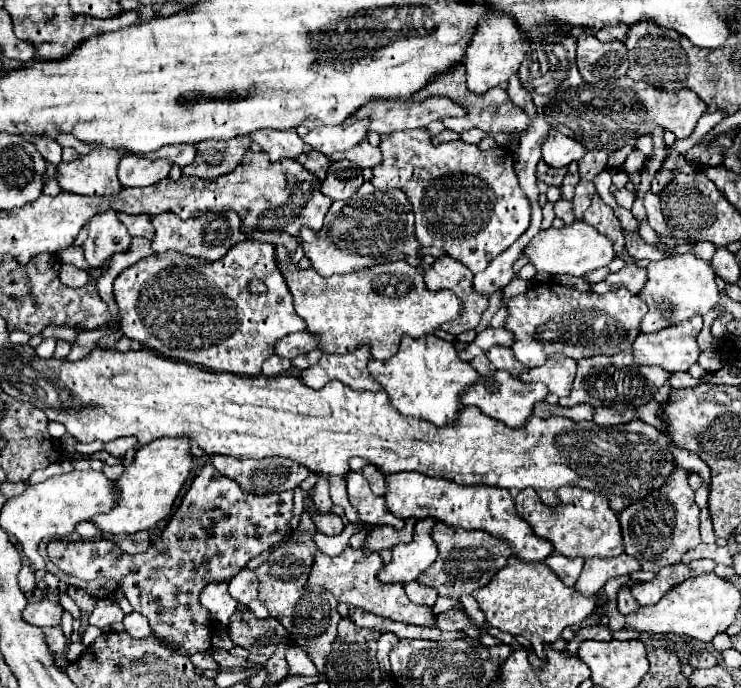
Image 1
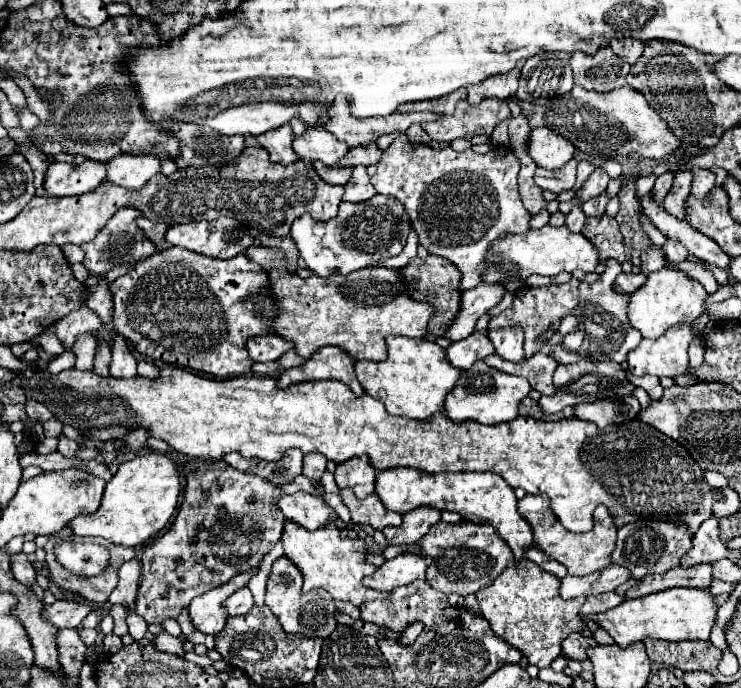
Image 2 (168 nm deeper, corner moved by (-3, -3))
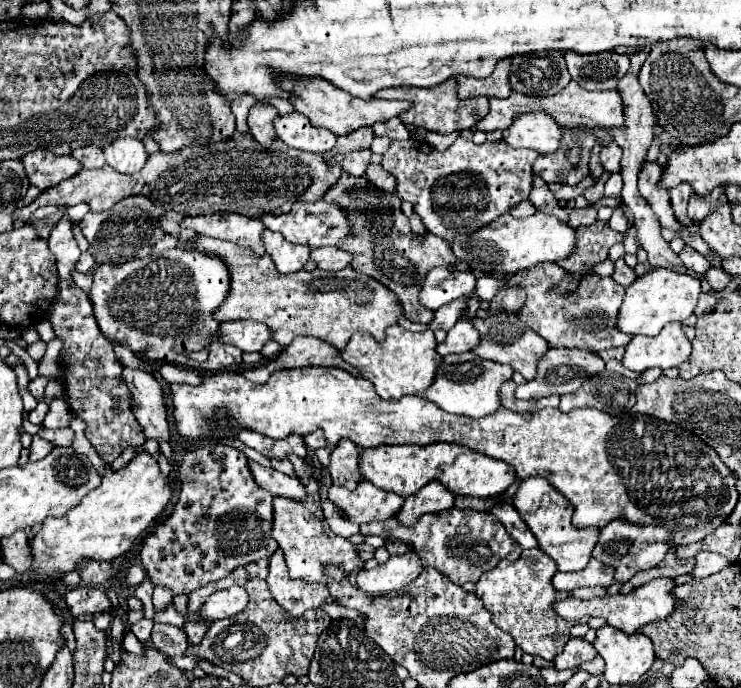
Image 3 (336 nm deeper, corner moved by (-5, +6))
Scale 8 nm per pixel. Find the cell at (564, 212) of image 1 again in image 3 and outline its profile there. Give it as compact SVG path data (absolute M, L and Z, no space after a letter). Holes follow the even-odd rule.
M586 206L586 208L578 208L578 210L572 210L572 212L570 212L568 226L578 228L578 226L594 224L594 222L596 222L596 210L594 210L592 206Z

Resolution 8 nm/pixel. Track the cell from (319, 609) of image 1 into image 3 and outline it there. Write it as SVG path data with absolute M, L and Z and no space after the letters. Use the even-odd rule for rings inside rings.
M280 548L270 558L270 574L266 582L274 600L292 616L302 616L306 610L318 610L324 602L332 600L324 584L308 584L290 578Z

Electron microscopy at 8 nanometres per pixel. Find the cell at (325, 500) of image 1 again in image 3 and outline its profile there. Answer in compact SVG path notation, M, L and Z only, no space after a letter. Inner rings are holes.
M316 430L316 432L308 434L308 436L304 436L304 442L306 442L306 446L312 452L316 452L318 448L324 448L326 446L326 438L324 438L324 432L322 430Z

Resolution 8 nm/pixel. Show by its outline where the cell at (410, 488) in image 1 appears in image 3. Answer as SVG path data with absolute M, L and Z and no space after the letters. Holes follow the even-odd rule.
M438 442L426 448L404 444L404 446L380 446L374 450L362 450L360 472L374 486L400 494L404 498L416 494L422 486L426 486L432 480L442 482L456 496L496 498L502 496L508 490L508 486L516 480L516 472L512 470L512 466L488 458L486 454L474 452L470 448L454 446L446 442Z

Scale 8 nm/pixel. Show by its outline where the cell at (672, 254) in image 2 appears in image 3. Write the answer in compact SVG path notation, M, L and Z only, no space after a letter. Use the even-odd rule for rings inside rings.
M684 246L684 250L680 252L680 260L688 270L692 270L696 274L704 274L710 268L710 262L690 246Z

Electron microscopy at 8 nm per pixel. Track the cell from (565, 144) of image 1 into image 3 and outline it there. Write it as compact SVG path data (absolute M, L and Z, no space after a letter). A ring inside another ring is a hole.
M528 112L516 116L512 126L504 130L504 140L514 148L532 148L538 154L552 154L560 148L562 128L550 114Z

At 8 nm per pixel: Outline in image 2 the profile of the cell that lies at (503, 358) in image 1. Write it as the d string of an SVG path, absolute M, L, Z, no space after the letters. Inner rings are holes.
M512 325L504 329L488 329L488 339L494 343L496 353L514 363L524 359L522 337L524 337L524 331L520 325Z

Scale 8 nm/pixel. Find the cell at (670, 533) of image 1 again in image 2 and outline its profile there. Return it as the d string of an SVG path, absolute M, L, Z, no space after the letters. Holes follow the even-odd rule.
M650 521L648 527L626 525L618 529L616 547L612 551L612 563L626 567L634 579L642 579L650 573L664 573L680 563L680 557L688 553L692 547L692 537L684 529L684 525L674 525L666 521Z

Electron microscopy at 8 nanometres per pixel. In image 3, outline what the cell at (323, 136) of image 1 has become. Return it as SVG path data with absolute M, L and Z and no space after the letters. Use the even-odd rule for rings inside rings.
M292 112L288 116L278 116L274 120L274 128L278 132L278 138L288 144L290 148L312 152L312 154L326 154L336 146L336 134L332 130L316 128L304 114Z

